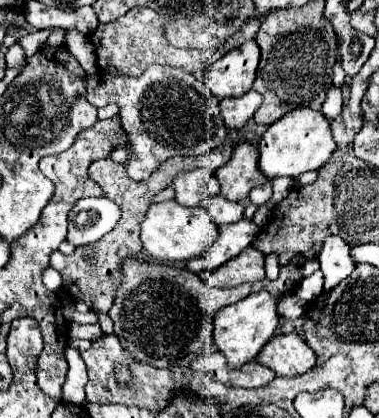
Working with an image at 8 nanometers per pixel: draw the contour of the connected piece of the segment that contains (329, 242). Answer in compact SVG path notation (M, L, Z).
M334 235L326 237L318 261L320 261L320 271L324 273L324 287L322 293L316 297L314 305L318 311L322 311L330 291L354 271L356 261L350 255L348 243L342 237L334 237Z

